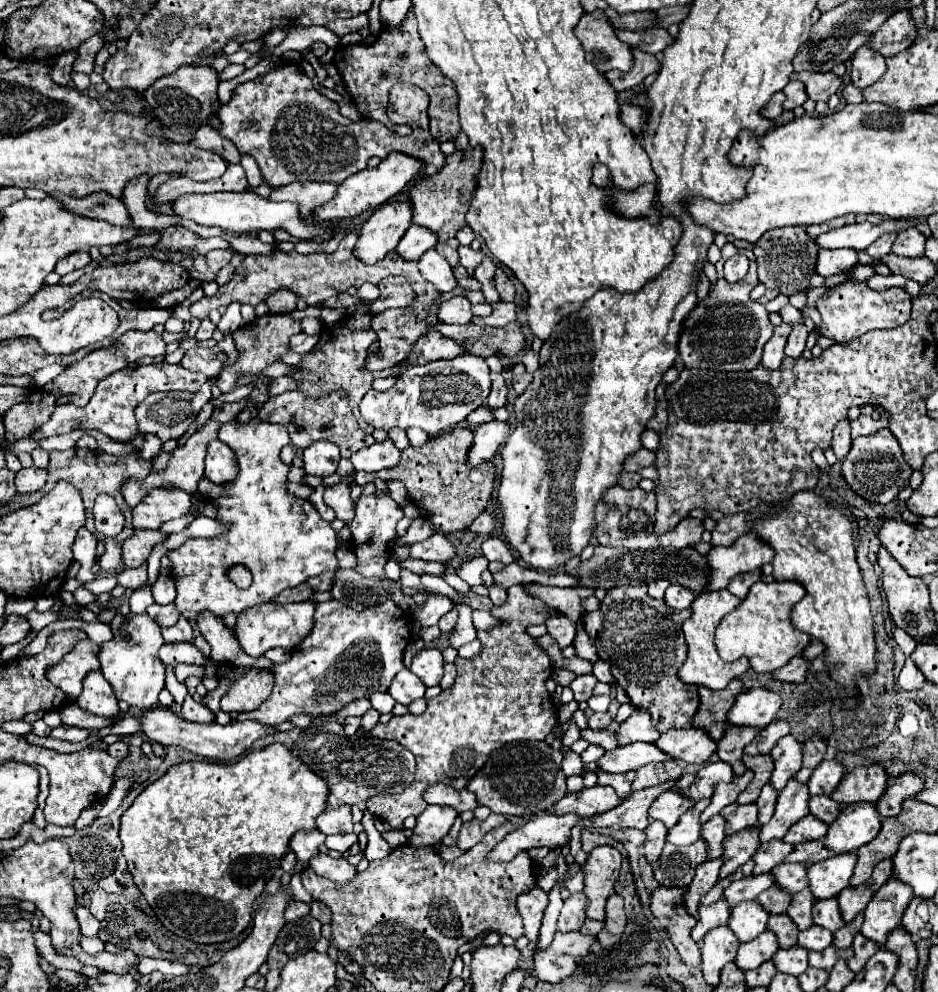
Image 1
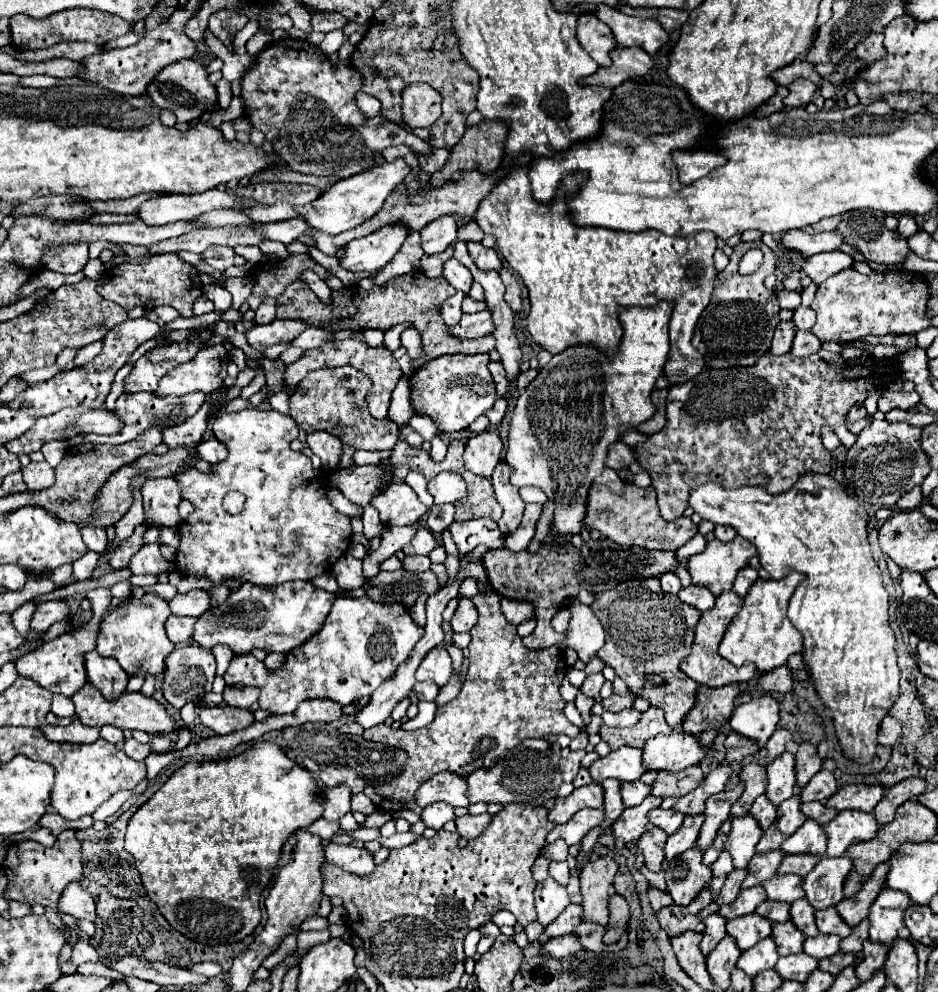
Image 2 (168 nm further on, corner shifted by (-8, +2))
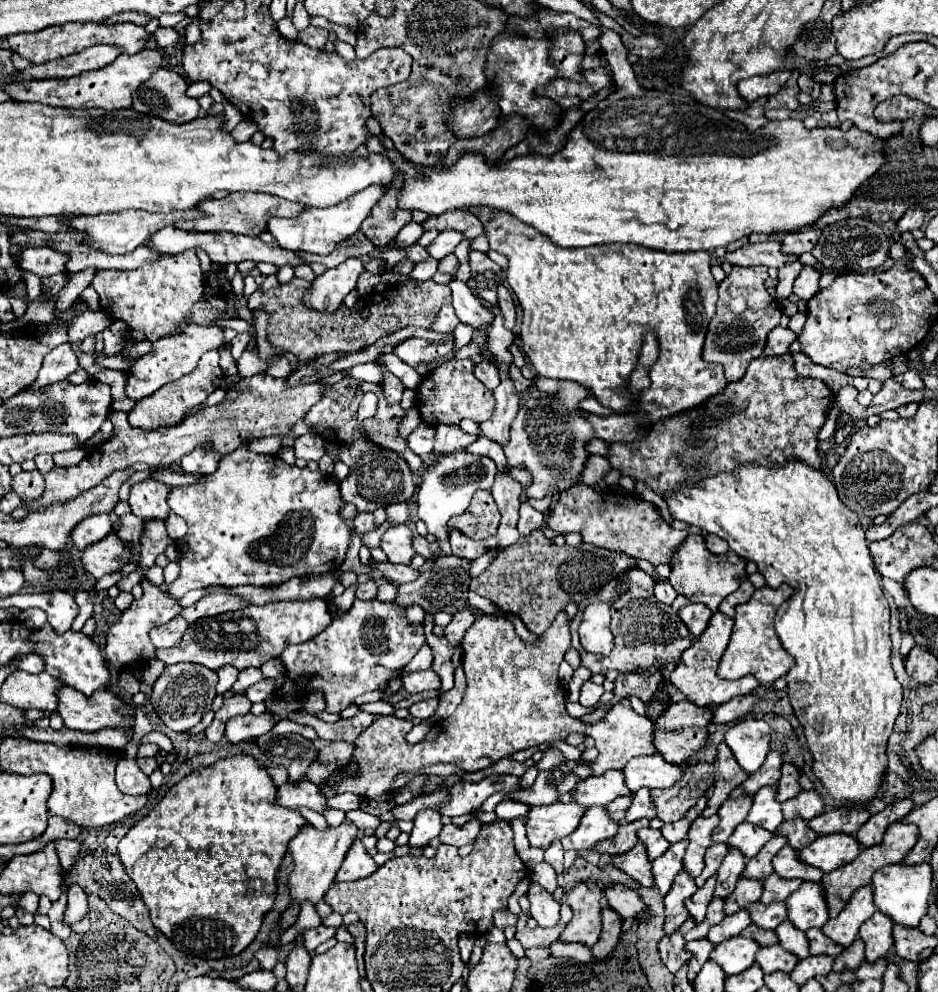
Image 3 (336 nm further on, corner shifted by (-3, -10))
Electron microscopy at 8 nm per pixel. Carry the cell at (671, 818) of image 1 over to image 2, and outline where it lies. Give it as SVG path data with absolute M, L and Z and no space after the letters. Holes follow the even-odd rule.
M655 808L649 812L649 822L657 828L661 828L665 834L675 834L683 822L683 816L679 812L673 812L673 810L661 810L661 808Z

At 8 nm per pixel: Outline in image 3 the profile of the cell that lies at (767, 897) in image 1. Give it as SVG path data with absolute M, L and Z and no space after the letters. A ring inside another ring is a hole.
M750 924L750 926L742 932L742 936L748 936L748 938L756 940L760 946L772 946L772 944L776 944L776 942L778 942L778 936L776 936L776 932L774 932L774 930L756 928L754 924Z

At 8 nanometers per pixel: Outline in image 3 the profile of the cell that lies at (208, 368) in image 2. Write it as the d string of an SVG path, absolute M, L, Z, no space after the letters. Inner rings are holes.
M206 352L206 356L202 356L202 360L198 362L196 370L174 380L174 382L168 382L164 384L158 392L154 392L154 396L146 396L142 400L136 402L134 410L128 414L128 422L136 428L142 428L142 430L154 430L154 428L160 428L160 426L172 426L172 424L178 424L186 412L190 412L192 408L200 406L206 402L206 398L220 386L220 380L222 380L222 370L218 366L218 352Z

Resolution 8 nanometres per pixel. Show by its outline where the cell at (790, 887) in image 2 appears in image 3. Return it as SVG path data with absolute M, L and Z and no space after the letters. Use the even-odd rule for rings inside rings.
M754 902L746 910L750 912L752 922L758 924L760 928L776 928L788 916L788 910L786 910L786 904L784 902L774 902L774 904Z

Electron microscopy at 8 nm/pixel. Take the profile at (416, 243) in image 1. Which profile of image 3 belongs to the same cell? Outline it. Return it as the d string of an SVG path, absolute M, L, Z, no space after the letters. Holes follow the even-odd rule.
M442 230L440 234L438 234L438 238L426 248L428 250L428 254L432 256L432 258L436 258L436 260L442 260L444 256L448 256L448 254L452 254L454 252L454 248L462 242L462 234L460 232L454 232L454 230Z

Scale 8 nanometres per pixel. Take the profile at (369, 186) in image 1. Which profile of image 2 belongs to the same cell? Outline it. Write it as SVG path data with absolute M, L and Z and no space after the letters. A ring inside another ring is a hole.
M399 158L395 162L383 162L381 166L355 174L347 180L339 180L337 184L333 184L329 190L323 192L323 196L319 196L315 202L303 206L303 208L295 208L297 214L315 230L327 232L327 234L339 234L345 230L351 230L359 224L363 224L365 220L369 220L385 202L385 198L403 182L403 178L411 172L411 168Z

